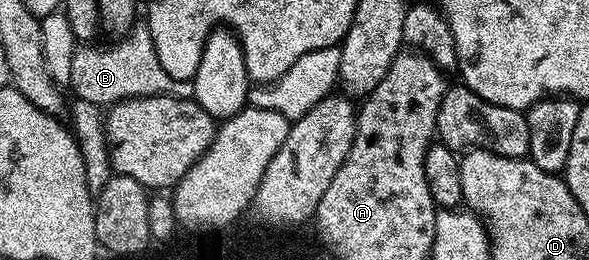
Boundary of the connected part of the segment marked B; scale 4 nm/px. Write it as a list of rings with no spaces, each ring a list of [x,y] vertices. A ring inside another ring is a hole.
[[[134,26],[128,35],[112,43],[115,44],[103,48],[102,51],[96,51],[96,46],[93,45],[81,45],[76,48],[68,84],[76,98],[91,101],[105,109],[125,99],[142,99],[148,95],[174,90],[175,81],[159,65],[148,26]]]

